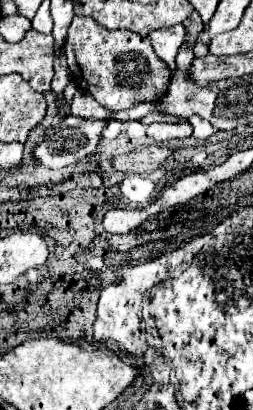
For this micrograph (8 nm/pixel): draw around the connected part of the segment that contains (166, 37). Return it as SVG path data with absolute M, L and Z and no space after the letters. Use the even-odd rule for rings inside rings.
M178 23L168 29L156 29L148 37L152 41L152 47L156 55L174 71L176 69L176 55L180 45L184 43L184 25Z

